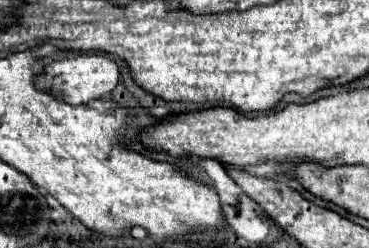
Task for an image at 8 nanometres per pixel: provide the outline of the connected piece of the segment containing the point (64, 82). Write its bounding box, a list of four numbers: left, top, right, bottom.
[36,53,120,105]

